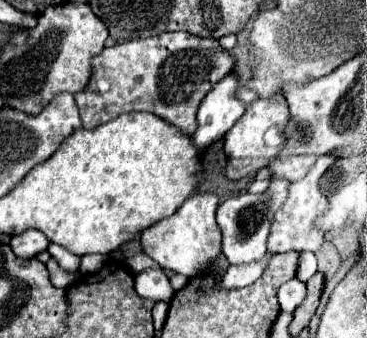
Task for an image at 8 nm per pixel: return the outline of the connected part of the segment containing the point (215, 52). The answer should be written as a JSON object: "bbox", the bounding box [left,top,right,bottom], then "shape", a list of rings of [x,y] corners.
{"bbox":[75,33,233,137],"shape":[[[161,33],[105,47],[91,65],[93,75],[87,87],[75,93],[85,129],[111,121],[119,113],[147,109],[191,137],[201,99],[231,73],[233,57],[215,39],[199,39],[191,33]]]}

